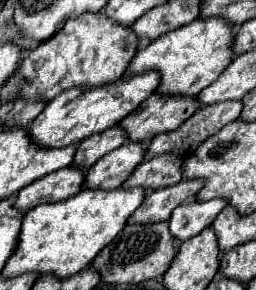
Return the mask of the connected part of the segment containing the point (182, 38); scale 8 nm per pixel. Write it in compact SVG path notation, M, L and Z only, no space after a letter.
M221 18L195 20L191 24L177 28L175 32L163 34L161 38L157 38L157 42L151 42L145 48L141 48L129 62L123 74L123 80L133 78L135 74L145 74L145 70L153 70L153 72L159 72L161 76L161 82L155 92L161 92L161 96L165 94L173 98L175 96L195 98L233 60L233 54L229 54L231 40L233 40L233 28Z

